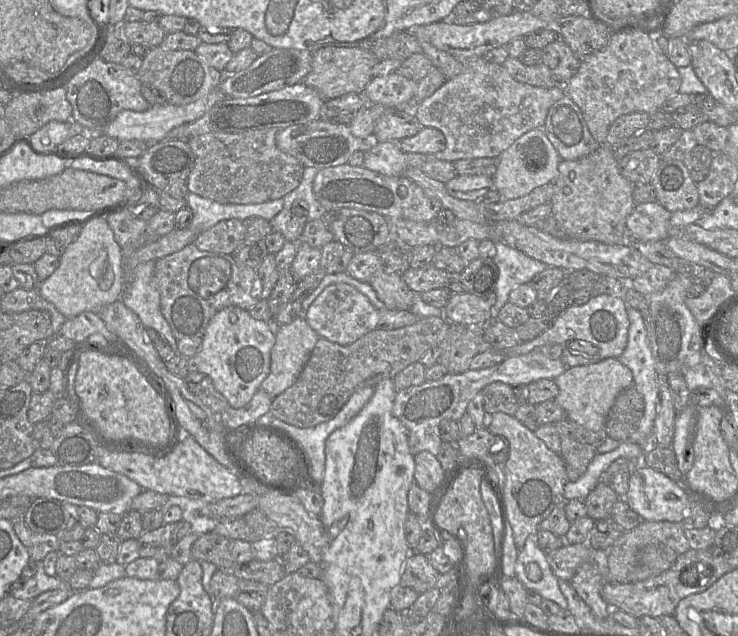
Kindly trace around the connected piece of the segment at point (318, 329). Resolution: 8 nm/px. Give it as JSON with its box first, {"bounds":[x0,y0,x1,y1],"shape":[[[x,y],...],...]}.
{"bounds":[305,283,378,346],"shape":[[[338,283],[327,286],[321,292],[306,312],[305,319],[319,337],[347,346],[376,329],[378,315],[378,310],[364,294],[349,284]]]}

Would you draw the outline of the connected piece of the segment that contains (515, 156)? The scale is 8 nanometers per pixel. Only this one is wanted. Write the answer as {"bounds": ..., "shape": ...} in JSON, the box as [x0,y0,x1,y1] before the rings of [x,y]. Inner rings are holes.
{"bounds":[493,128,561,201],"shape":[[[541,128],[523,134],[498,158],[499,164],[493,177],[493,187],[501,195],[501,201],[521,198],[537,187],[553,183],[558,176],[558,165],[561,161],[557,150]]]}

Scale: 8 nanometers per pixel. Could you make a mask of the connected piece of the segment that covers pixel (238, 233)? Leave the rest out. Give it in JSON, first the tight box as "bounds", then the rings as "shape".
{"bounds":[194,220,246,254],"shape":[[[222,220],[200,233],[194,240],[201,251],[232,254],[244,241],[246,228],[243,220]]]}

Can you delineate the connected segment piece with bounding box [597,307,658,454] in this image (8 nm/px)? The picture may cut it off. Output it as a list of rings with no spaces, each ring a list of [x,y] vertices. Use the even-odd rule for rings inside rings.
[[[628,307],[627,316],[629,319],[627,345],[618,359],[632,371],[634,381],[630,387],[620,392],[610,409],[605,425],[607,437],[598,447],[598,454],[613,451],[622,440],[641,442],[639,444],[642,446],[652,440],[654,428],[652,422],[653,418],[656,418],[656,407],[653,405],[656,405],[658,374],[648,341],[646,324],[641,313],[637,309]],[[645,401],[646,412],[644,413]]]

